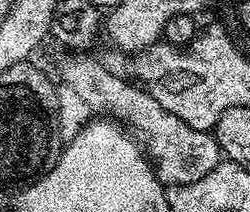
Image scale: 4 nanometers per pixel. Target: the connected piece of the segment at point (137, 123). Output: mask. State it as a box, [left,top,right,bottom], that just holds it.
[59,54,222,184]

